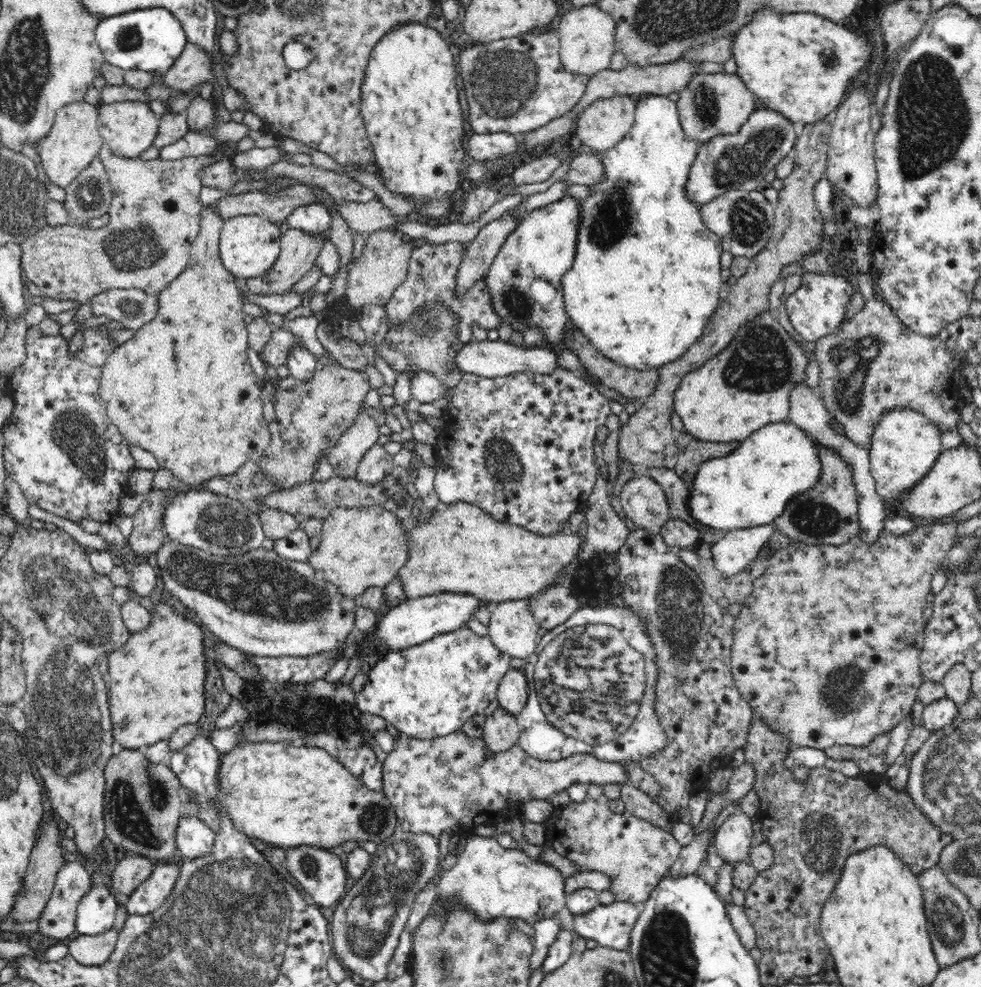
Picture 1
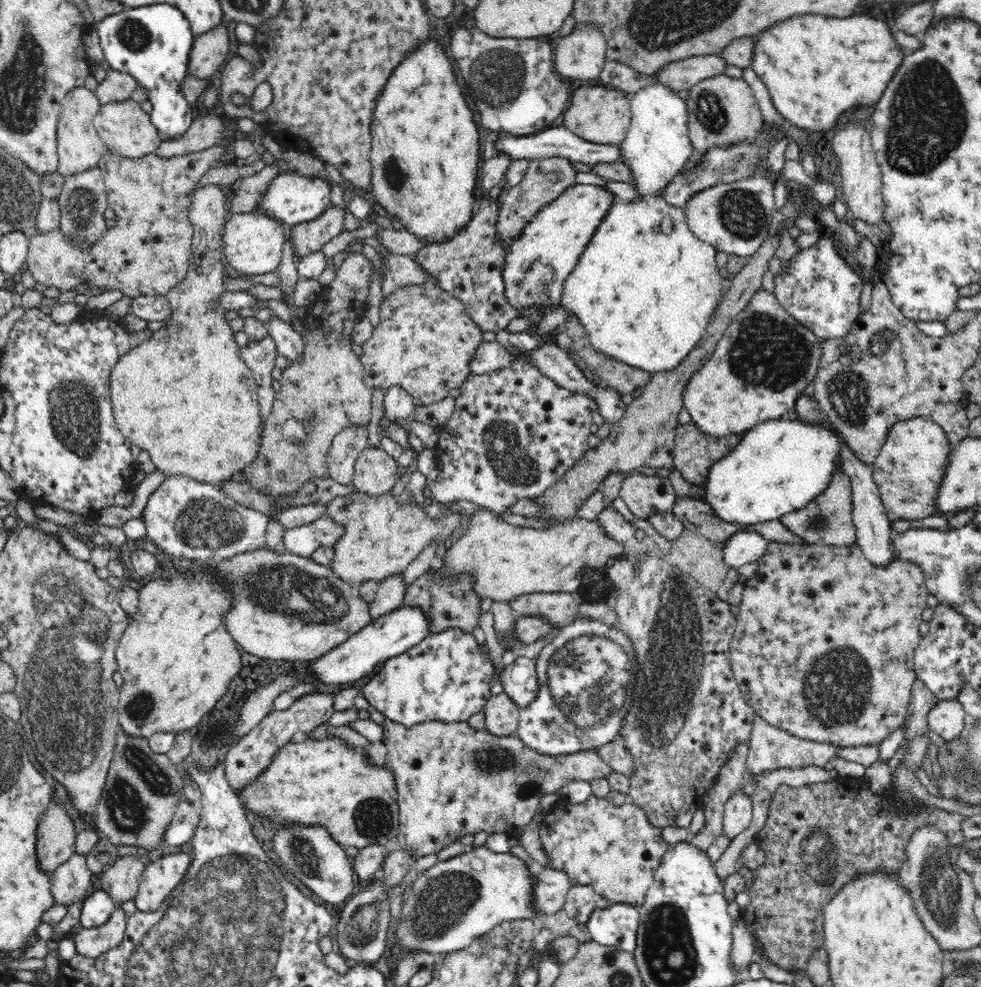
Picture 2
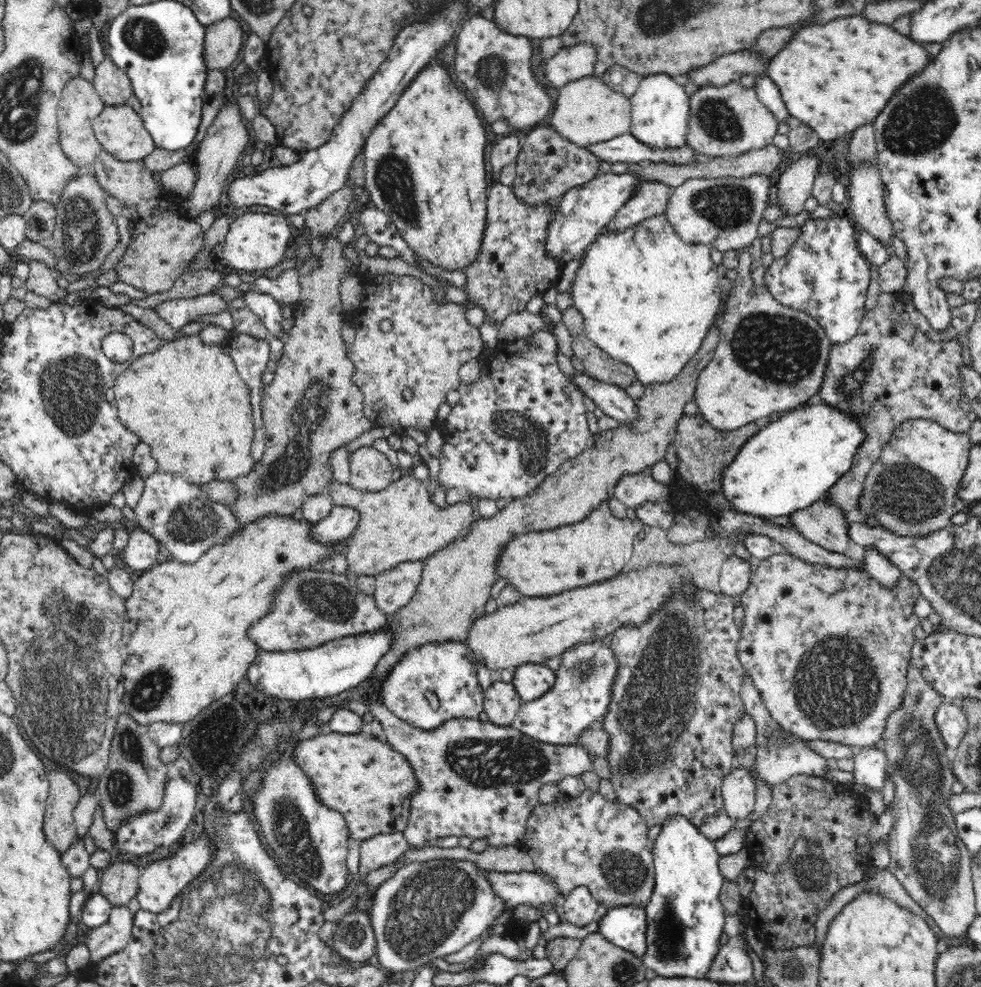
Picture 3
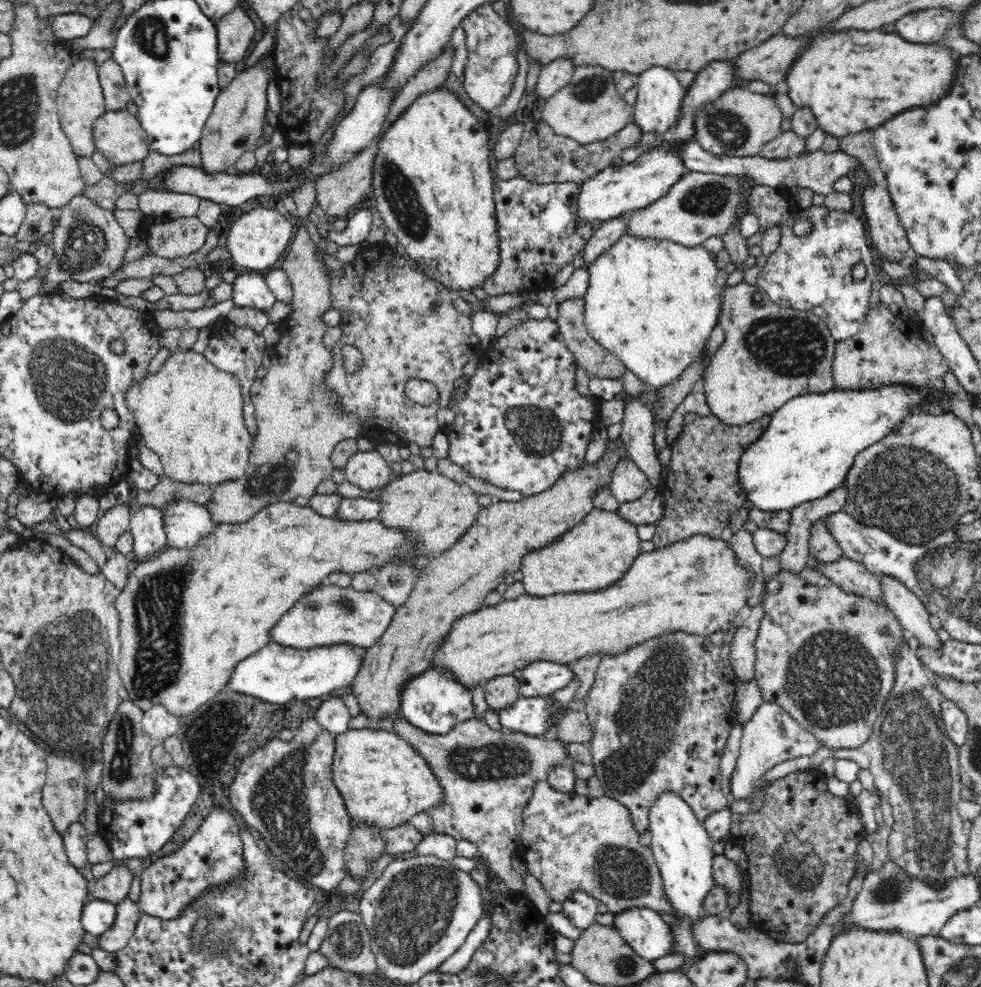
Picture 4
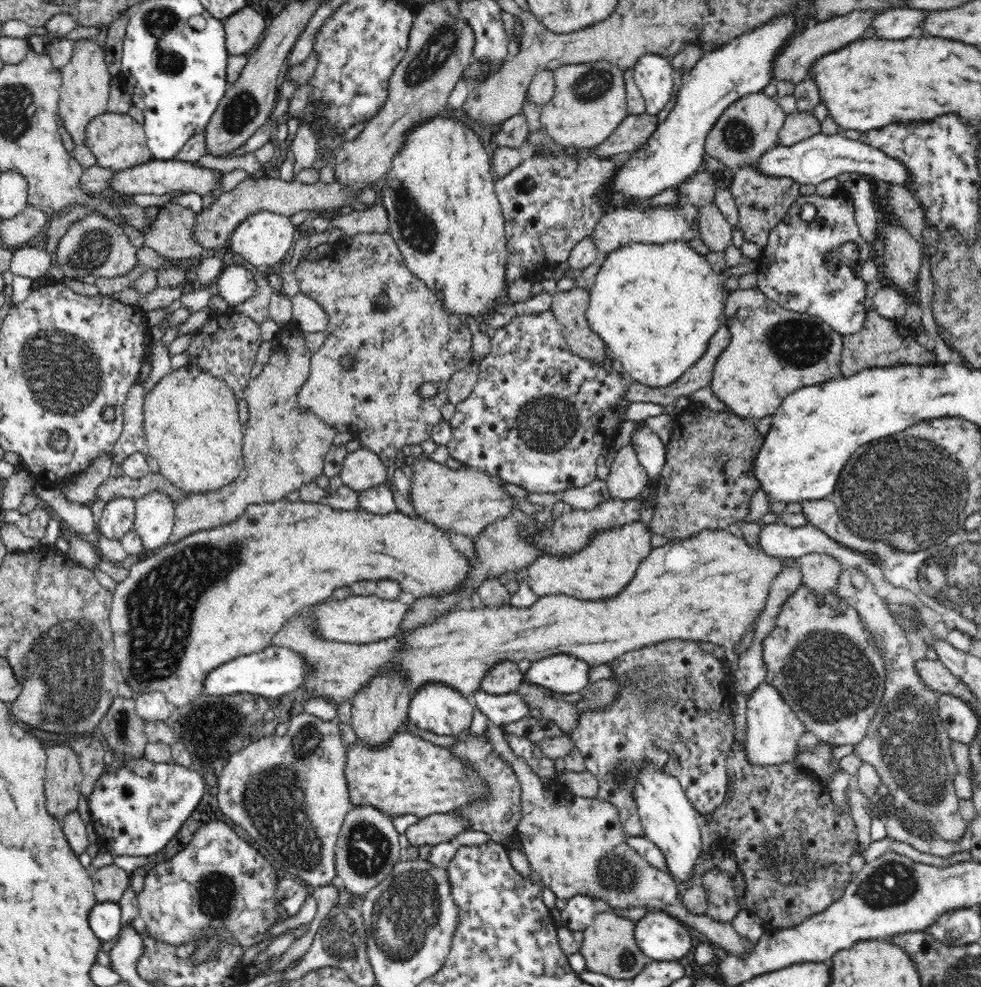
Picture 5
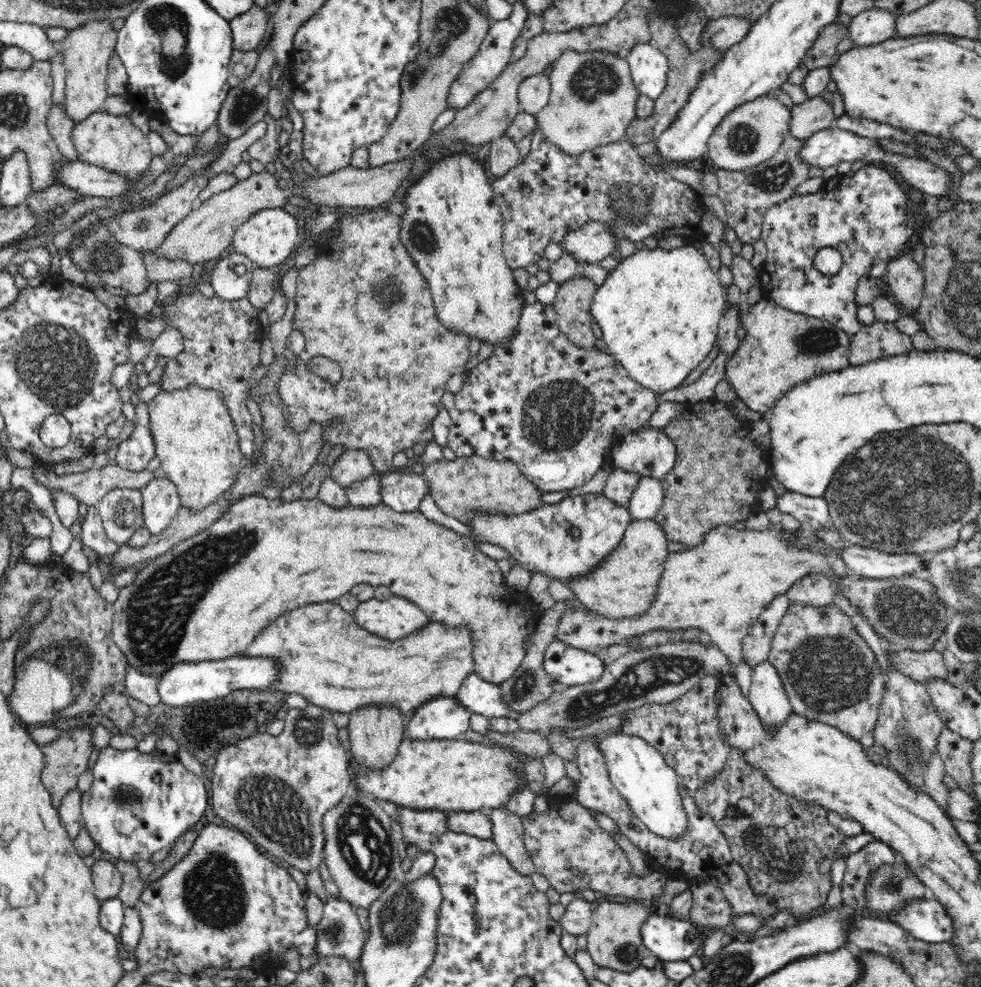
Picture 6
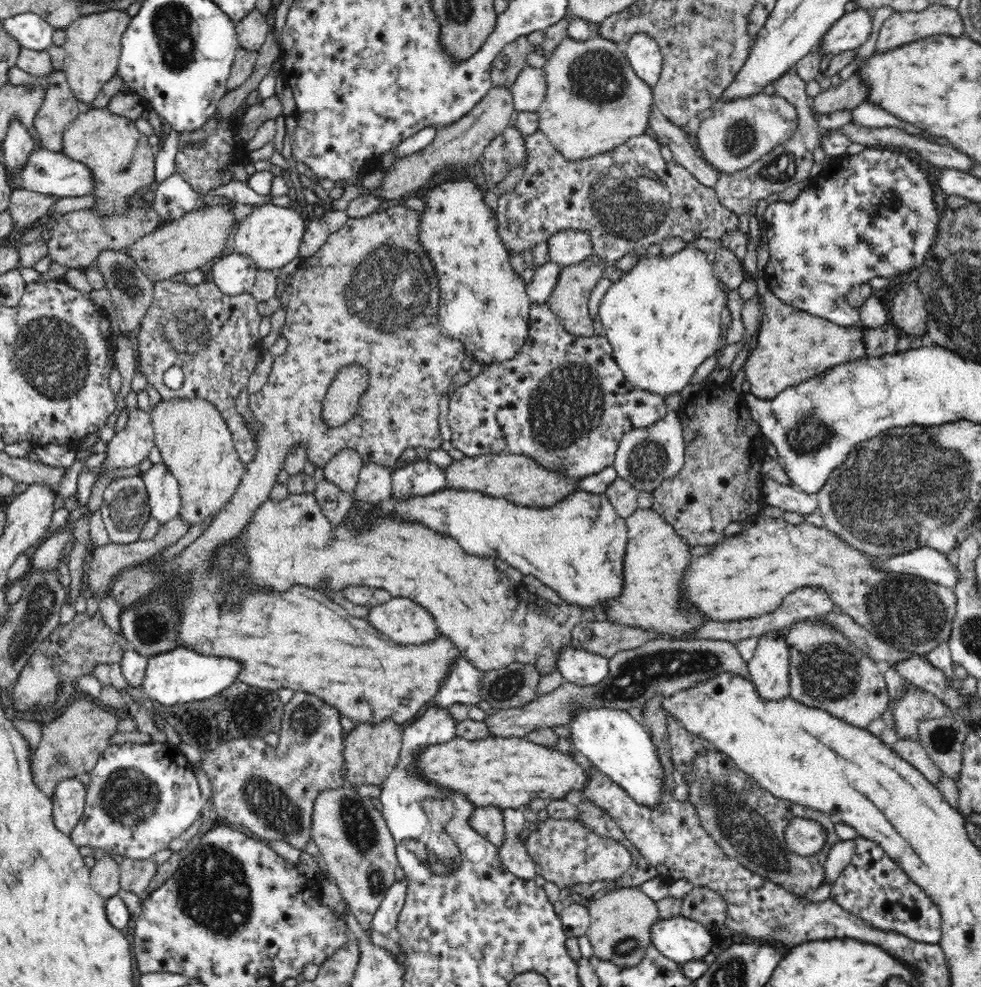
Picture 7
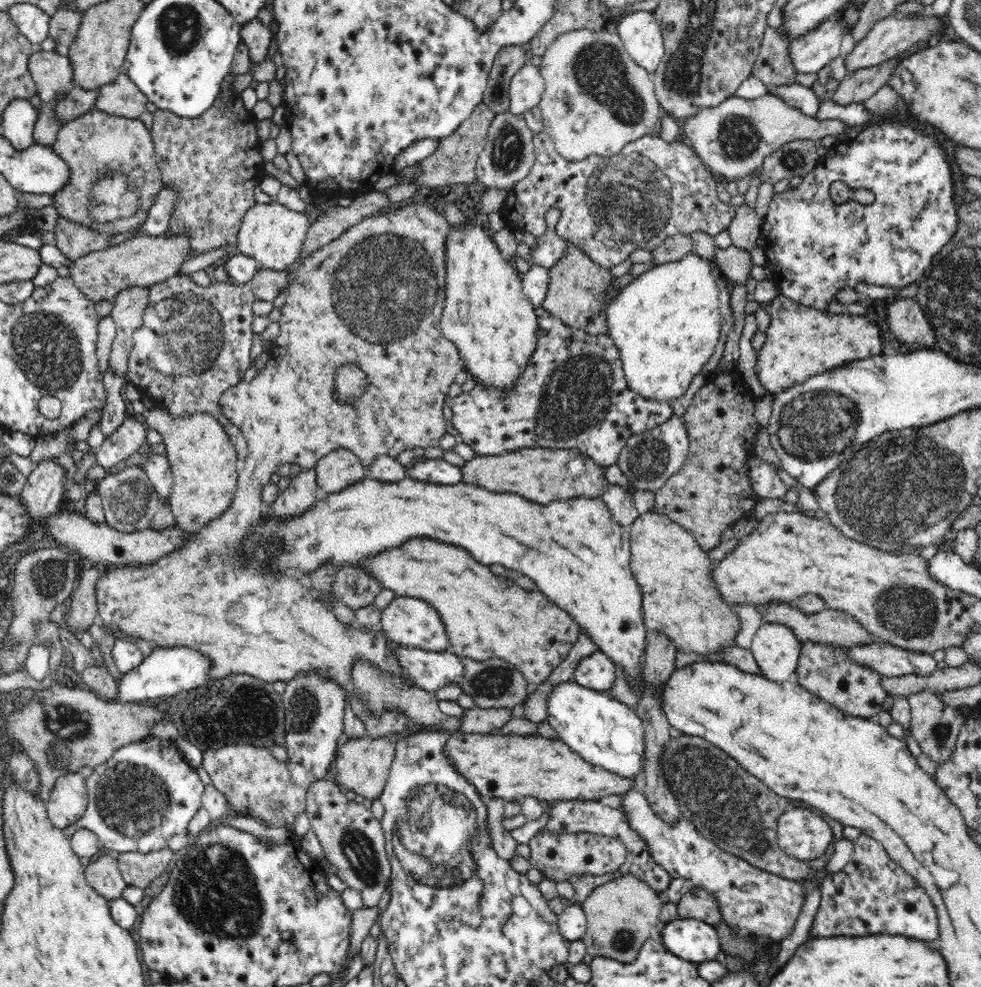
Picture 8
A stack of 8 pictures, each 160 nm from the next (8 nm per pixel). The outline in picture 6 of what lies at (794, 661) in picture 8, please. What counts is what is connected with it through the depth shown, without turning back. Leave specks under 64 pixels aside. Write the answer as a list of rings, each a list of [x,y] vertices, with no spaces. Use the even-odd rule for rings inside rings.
[[[769,661],[753,668],[747,697],[770,737],[777,733],[793,712],[780,675]]]

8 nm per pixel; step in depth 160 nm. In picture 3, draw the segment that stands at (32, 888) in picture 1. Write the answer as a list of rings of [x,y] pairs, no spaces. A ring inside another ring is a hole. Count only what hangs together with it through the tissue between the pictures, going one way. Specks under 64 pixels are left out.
[[[50,771],[47,775],[49,795],[42,831],[46,841],[62,856],[64,851],[79,840],[73,810],[81,799],[80,790],[68,772]]]

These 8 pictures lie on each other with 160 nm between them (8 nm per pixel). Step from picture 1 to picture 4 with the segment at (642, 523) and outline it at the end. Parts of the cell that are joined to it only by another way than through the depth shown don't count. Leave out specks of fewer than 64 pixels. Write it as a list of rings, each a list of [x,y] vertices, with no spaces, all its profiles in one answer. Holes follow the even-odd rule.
[[[622,459],[614,468],[609,490],[620,504],[638,500],[652,484],[646,474],[630,459]]]

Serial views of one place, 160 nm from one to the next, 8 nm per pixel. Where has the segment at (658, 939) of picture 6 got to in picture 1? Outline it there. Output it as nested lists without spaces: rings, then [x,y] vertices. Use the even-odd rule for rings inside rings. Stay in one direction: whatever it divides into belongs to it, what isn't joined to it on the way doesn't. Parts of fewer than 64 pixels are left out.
[[[615,901],[613,904],[599,905],[585,914],[573,915],[571,926],[576,936],[596,940],[597,944],[615,950],[627,950],[632,930],[641,914],[641,906],[630,902]]]

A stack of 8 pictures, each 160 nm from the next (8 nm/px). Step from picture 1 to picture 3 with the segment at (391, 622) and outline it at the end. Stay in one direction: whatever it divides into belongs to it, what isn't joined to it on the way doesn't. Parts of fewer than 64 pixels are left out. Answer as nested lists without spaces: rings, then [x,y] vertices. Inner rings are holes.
[[[390,620],[374,632],[339,638],[313,649],[272,652],[260,649],[249,666],[248,680],[256,690],[286,700],[323,700],[365,682],[375,672],[378,661],[390,650],[393,640]]]

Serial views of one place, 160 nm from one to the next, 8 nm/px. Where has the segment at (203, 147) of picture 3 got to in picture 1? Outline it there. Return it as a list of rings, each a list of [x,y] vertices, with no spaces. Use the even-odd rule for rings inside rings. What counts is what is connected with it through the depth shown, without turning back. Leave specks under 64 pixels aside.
[[[215,205],[212,207],[204,206],[204,212],[201,214],[201,231],[192,243],[189,261],[184,272],[181,272],[176,278],[168,282],[166,288],[163,288],[157,294],[158,310],[156,310],[156,316],[148,324],[135,331],[132,338],[118,345],[112,351],[112,354],[104,363],[100,382],[100,396],[105,402],[107,416],[116,426],[116,429],[124,436],[124,439],[129,445],[136,445],[152,453],[160,469],[172,471],[176,483],[186,486],[198,486],[212,478],[234,474],[244,463],[250,459],[255,460],[259,454],[262,454],[270,446],[271,442],[269,424],[264,417],[263,390],[248,360],[249,342],[247,341],[247,324],[244,322],[246,314],[242,311],[244,299],[236,285],[237,278],[224,268],[218,254],[219,238],[224,221],[215,214],[214,210],[216,209]]]

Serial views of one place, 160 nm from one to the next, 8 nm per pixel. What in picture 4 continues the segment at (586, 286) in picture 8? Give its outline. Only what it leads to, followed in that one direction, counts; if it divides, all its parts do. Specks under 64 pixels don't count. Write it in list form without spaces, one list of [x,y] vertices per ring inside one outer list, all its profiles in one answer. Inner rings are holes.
[[[583,298],[570,299],[558,305],[557,325],[568,350],[590,376],[622,379],[628,371],[625,364],[588,334],[583,314]]]

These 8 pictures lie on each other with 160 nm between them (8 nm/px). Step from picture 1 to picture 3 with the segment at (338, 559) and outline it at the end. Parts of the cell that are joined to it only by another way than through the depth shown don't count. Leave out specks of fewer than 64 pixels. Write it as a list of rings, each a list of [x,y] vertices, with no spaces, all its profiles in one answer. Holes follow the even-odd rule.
[[[406,475],[397,479],[385,490],[376,492],[358,492],[349,484],[339,484],[332,480],[326,492],[333,500],[334,506],[358,509],[358,524],[347,544],[347,575],[350,577],[377,576],[403,562],[424,561],[454,542],[472,522],[472,508],[467,502],[458,502],[440,508],[432,501],[432,492],[420,480]]]

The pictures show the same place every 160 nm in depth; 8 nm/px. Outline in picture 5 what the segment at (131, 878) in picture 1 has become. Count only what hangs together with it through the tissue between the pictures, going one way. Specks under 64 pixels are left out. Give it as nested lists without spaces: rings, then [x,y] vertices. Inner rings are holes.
[[[114,864],[95,869],[90,875],[98,903],[118,903],[130,887],[130,873]]]

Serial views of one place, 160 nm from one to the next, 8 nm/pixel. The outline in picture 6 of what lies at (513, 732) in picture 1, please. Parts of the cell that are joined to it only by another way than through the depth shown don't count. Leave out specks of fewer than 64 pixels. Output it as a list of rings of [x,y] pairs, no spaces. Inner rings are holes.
[[[250,495],[242,497],[236,501],[222,518],[213,522],[206,530],[200,534],[186,538],[183,542],[173,546],[165,554],[158,556],[136,569],[134,581],[119,589],[117,599],[113,602],[114,616],[112,624],[112,640],[116,646],[126,655],[128,666],[140,671],[142,674],[152,675],[161,678],[176,663],[197,663],[202,661],[217,661],[230,658],[236,655],[244,655],[245,650],[255,641],[255,638],[276,620],[278,616],[294,610],[296,607],[303,607],[308,603],[323,603],[340,598],[342,594],[349,592],[357,584],[370,584],[373,587],[380,585],[387,586],[394,595],[408,599],[416,603],[432,618],[433,621],[441,622],[447,626],[467,626],[473,632],[473,657],[475,673],[485,682],[490,682],[495,686],[502,686],[524,660],[526,650],[524,649],[524,639],[529,638],[535,628],[537,616],[531,615],[533,609],[528,595],[519,597],[518,592],[511,590],[504,584],[504,577],[496,561],[490,559],[486,554],[482,554],[474,542],[448,529],[443,525],[436,524],[429,520],[420,510],[398,512],[392,507],[380,502],[376,506],[357,507],[354,505],[328,506],[320,499],[300,499],[297,501],[284,501],[281,498],[268,499],[262,495]]]

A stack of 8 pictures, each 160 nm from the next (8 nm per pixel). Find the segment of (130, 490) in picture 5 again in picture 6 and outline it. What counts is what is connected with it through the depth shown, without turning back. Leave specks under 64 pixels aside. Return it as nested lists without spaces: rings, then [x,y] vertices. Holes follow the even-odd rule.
[[[112,462],[105,468],[100,470],[88,470],[82,474],[68,474],[68,476],[56,476],[52,466],[40,465],[35,470],[35,477],[40,484],[43,484],[48,489],[56,489],[56,491],[64,491],[68,494],[73,494],[79,502],[84,502],[89,506],[96,506],[108,492],[116,489],[130,489],[141,491],[144,486],[148,486],[152,480],[158,480],[160,472],[150,472],[148,470],[142,472],[131,472],[121,468],[116,462]]]

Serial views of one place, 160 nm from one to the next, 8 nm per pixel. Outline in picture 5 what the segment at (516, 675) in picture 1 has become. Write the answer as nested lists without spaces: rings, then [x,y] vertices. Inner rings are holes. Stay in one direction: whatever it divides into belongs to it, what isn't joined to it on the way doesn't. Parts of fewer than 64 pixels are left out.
[[[557,654],[531,663],[523,680],[529,686],[546,688],[554,693],[580,693],[589,685],[591,667],[574,656]]]

